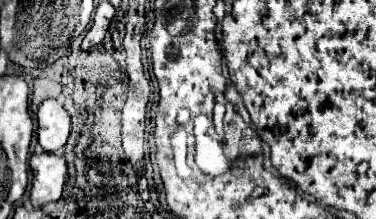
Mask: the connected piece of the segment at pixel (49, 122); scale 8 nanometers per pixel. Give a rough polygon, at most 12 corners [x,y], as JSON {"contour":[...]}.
{"contour":[[55,99],[37,111],[37,141],[47,153],[67,143],[71,119]]}

